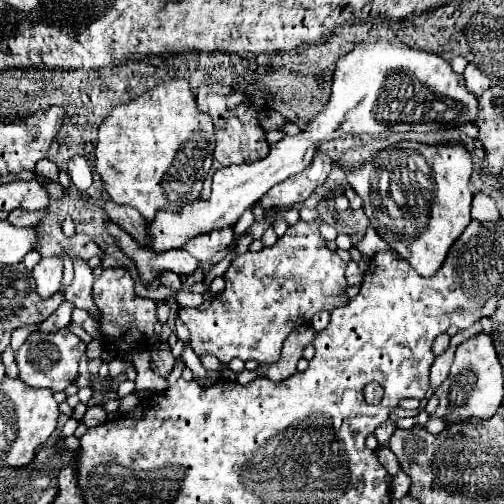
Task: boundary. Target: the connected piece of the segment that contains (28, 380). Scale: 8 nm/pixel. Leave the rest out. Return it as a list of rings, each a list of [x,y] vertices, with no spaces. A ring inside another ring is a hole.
[[[60,329],[58,333],[34,331],[28,335],[26,343],[16,353],[16,365],[20,379],[34,389],[64,391],[78,377],[78,359],[86,351],[86,343],[78,339],[70,329]]]

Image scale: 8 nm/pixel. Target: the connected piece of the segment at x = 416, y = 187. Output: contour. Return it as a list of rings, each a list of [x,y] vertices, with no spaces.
[[[400,141],[388,149],[378,151],[362,169],[350,169],[346,171],[346,175],[348,183],[364,199],[364,213],[370,225],[378,231],[378,235],[402,259],[406,259],[418,275],[432,277],[432,273],[436,273],[444,263],[448,249],[470,223],[472,191],[468,189],[468,181],[472,175],[472,155],[464,149],[464,145],[424,145]]]

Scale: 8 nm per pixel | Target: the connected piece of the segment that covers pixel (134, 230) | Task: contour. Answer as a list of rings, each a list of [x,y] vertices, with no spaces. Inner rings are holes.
[[[108,199],[108,201],[104,201],[104,213],[114,223],[118,223],[126,233],[130,233],[142,247],[150,245],[150,237],[146,233],[146,221],[136,209],[126,207],[126,205],[118,205]]]

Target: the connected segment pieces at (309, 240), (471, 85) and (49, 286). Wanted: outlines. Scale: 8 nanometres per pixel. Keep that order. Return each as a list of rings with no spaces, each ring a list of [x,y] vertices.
[[[322,219],[314,221],[298,221],[288,227],[286,235],[276,241],[274,247],[264,247],[260,253],[244,253],[234,259],[230,269],[224,273],[226,287],[222,293],[218,293],[208,309],[188,309],[182,307],[178,311],[180,321],[188,327],[190,337],[188,345],[192,351],[202,359],[204,355],[214,355],[222,365],[228,365],[232,359],[242,361],[256,361],[260,365],[274,363],[280,357],[282,343],[286,341],[288,333],[300,325],[308,325],[312,315],[318,311],[332,311],[344,303],[348,303],[342,297],[342,291],[346,289],[346,263],[328,249],[326,241],[320,235],[320,223]]]
[[[472,63],[464,71],[464,79],[466,79],[466,89],[470,93],[474,93],[476,97],[480,97],[486,89],[492,87],[492,81],[476,65],[472,65]]]
[[[44,257],[34,269],[32,277],[36,281],[36,293],[42,299],[48,299],[60,289],[62,281],[62,259],[60,257]]]

